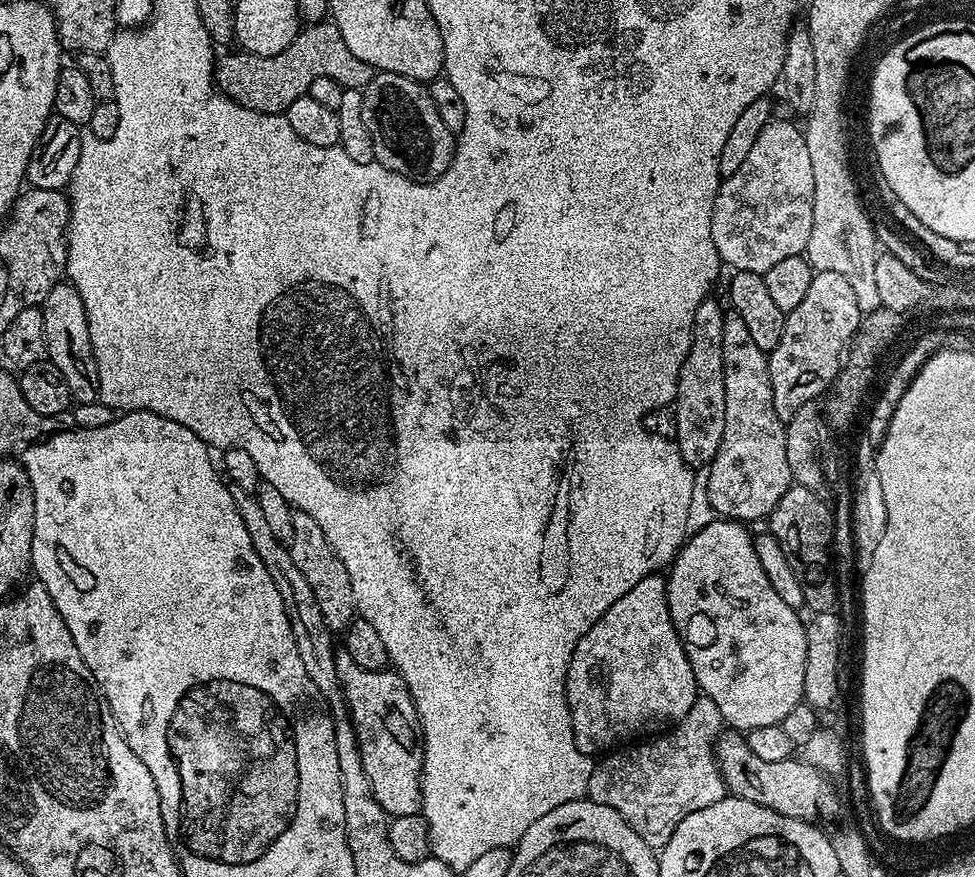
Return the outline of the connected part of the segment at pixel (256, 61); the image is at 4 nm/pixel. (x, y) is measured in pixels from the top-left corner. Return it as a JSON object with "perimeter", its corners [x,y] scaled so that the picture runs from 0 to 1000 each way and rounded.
{"perimeter":[[[339,25],[309,31],[302,48],[297,48],[297,52],[289,57],[289,62],[266,64],[249,57],[241,58],[235,64],[225,65],[219,79],[222,99],[240,116],[278,132],[290,130],[297,116],[315,109],[318,94],[322,94],[322,89],[343,89],[343,94],[347,94],[353,101],[372,103],[384,86],[384,79],[359,58],[347,30]]]}

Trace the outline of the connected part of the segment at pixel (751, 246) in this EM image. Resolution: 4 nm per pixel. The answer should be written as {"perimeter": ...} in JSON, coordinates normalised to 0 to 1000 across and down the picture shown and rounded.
{"perimeter":[[[789,137],[782,153],[773,157],[773,168],[769,176],[765,176],[765,185],[753,194],[753,198],[742,202],[738,208],[738,216],[734,219],[734,225],[730,231],[730,270],[732,281],[736,285],[739,298],[744,302],[748,301],[748,307],[756,310],[778,310],[781,312],[788,310],[790,303],[802,299],[802,294],[819,292],[826,286],[831,276],[831,262],[835,258],[835,193],[831,186],[831,170],[827,168],[827,157],[825,156],[822,143],[810,137]]]}

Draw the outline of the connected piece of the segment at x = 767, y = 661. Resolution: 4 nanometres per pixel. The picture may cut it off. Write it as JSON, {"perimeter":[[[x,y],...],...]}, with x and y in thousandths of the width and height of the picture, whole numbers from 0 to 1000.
{"perimeter":[[[735,591],[724,599],[722,603],[709,608],[703,615],[702,621],[697,628],[690,635],[689,642],[683,652],[683,665],[685,667],[685,694],[687,705],[691,709],[691,718],[704,741],[704,750],[708,753],[708,759],[712,764],[715,786],[721,792],[726,794],[736,805],[741,814],[743,826],[748,831],[758,832],[766,837],[777,828],[794,828],[800,826],[825,798],[825,774],[827,773],[827,741],[829,740],[829,722],[827,719],[826,708],[821,708],[821,702],[804,685],[804,680],[796,675],[792,667],[792,661],[788,658],[788,652],[784,649],[784,643],[779,640],[779,634],[775,631],[775,620],[771,617],[771,611],[766,607],[764,599],[757,593],[748,593],[746,591]]]}

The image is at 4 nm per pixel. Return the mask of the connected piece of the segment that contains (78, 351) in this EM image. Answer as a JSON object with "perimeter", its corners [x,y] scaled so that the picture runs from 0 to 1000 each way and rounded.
{"perimeter":[[[63,322],[51,331],[43,348],[47,367],[47,403],[59,422],[64,422],[64,431],[68,431],[68,440],[72,440],[72,449],[78,461],[97,461],[103,456],[103,437],[101,436],[101,417],[96,408],[96,395],[92,390],[92,372],[88,349],[84,349],[84,340],[73,322]]]}

